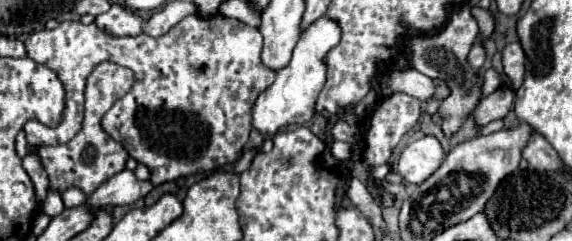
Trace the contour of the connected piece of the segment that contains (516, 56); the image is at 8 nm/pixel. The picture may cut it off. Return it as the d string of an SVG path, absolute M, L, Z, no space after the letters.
M518 42L504 46L502 64L504 64L504 72L508 74L508 78L514 84L514 90L520 88L520 82L524 78L524 52L522 52L522 46Z

